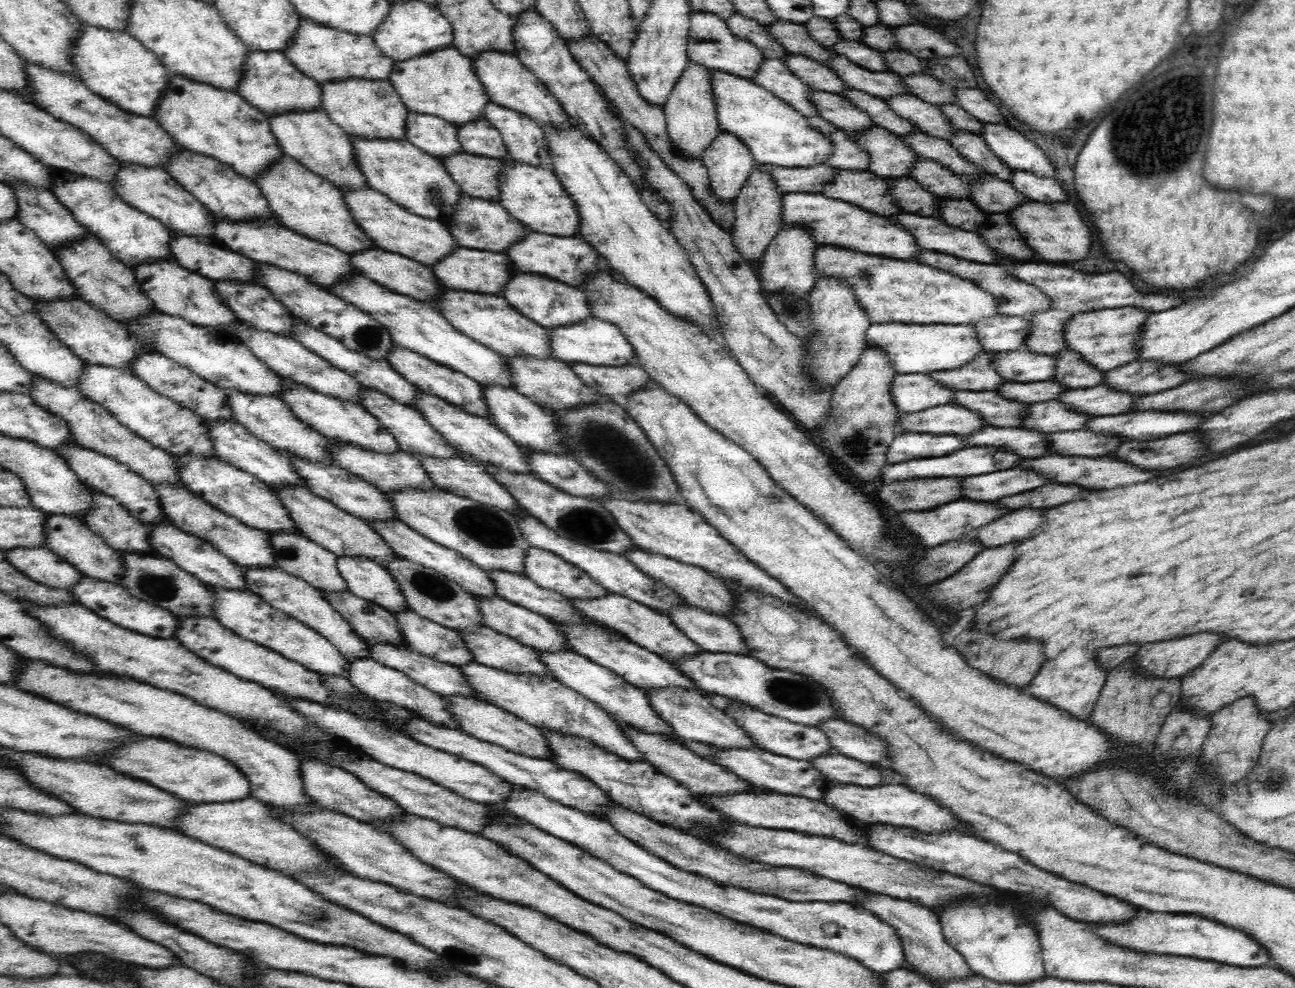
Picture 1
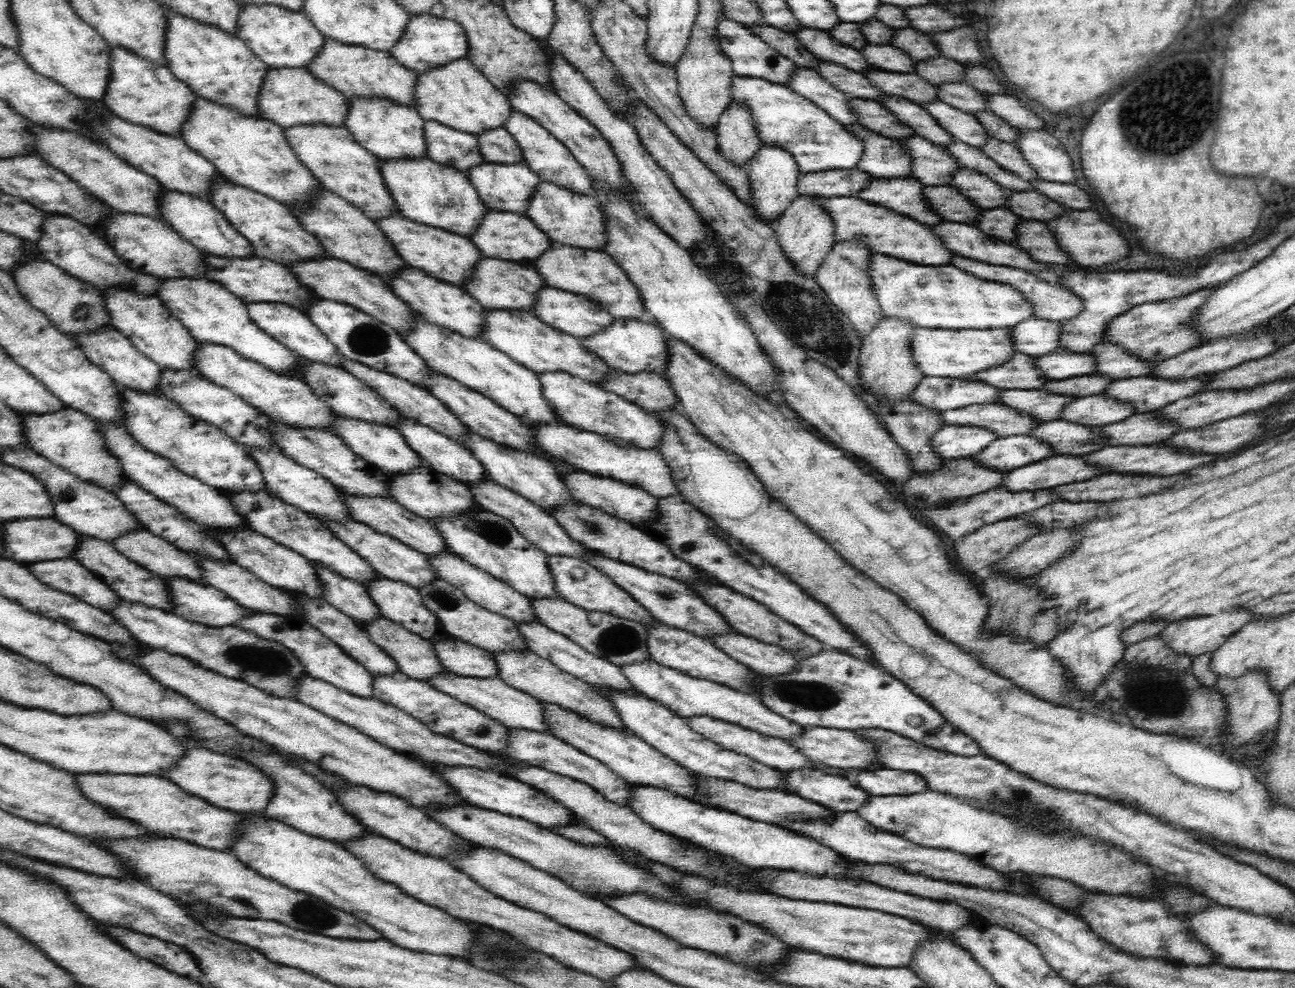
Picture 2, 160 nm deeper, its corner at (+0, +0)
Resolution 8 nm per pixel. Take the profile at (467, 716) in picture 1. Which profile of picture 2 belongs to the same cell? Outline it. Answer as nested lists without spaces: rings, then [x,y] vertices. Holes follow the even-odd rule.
[[[507,728],[507,749],[504,754],[527,765],[536,765],[537,768],[545,769],[547,772],[557,773],[560,776],[570,777],[572,780],[582,781],[589,784],[593,789],[597,789],[606,800],[613,801],[614,804],[628,806],[627,804],[627,784],[628,782],[616,775],[610,768],[602,762],[588,756],[585,752],[579,751],[571,744],[554,737],[552,734],[534,732],[529,729]]]

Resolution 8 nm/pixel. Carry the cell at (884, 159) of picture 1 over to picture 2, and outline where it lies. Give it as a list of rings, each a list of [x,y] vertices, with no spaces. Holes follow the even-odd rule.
[[[920,135],[902,142],[914,161],[912,177],[926,187],[951,187],[954,176],[964,170],[948,148],[940,147]]]

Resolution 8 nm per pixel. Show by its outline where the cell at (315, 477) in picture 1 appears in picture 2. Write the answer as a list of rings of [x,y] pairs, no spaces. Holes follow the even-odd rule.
[[[342,489],[337,490],[339,491],[339,498],[343,499],[354,521],[367,524],[378,532],[386,533],[386,535],[402,541],[406,546],[425,555],[450,552],[443,536],[439,534],[438,530],[435,530],[434,526],[431,526],[428,520],[406,510],[401,504],[389,497],[354,497]]]

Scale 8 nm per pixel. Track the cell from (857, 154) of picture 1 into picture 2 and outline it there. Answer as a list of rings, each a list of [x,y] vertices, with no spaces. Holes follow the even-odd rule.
[[[858,123],[848,126],[847,130],[863,143],[863,156],[856,166],[862,172],[876,179],[912,177],[914,161],[902,141],[882,136]]]

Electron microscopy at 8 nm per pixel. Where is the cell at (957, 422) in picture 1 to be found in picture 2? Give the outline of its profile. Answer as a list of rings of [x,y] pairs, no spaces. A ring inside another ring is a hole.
[[[975,404],[956,410],[943,411],[944,425],[978,426],[1000,437],[1028,435],[1042,422],[1034,420],[1026,412],[1010,408],[1006,404]]]

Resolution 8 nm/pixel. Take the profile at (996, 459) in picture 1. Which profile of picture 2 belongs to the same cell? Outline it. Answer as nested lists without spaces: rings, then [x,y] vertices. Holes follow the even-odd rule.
[[[1012,435],[991,441],[973,458],[991,470],[1014,470],[1056,455],[1053,448],[1039,438],[1028,435]]]

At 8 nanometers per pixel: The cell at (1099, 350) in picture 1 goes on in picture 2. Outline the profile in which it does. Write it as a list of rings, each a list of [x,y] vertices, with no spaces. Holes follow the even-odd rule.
[[[1222,285],[1190,292],[1189,295],[1180,296],[1177,299],[1164,300],[1159,303],[1144,303],[1132,307],[1128,312],[1122,313],[1110,321],[1103,332],[1103,340],[1100,342],[1117,344],[1124,351],[1134,355],[1136,359],[1151,360],[1152,362],[1154,360],[1160,362],[1188,352],[1200,346],[1199,335],[1191,330],[1191,321],[1195,320],[1195,312],[1211,293],[1220,288]]]

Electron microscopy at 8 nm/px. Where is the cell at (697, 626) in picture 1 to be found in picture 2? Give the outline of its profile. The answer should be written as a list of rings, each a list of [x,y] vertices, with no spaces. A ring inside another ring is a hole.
[[[741,633],[713,634],[711,644],[761,676],[794,673],[799,660],[778,646],[764,644]]]

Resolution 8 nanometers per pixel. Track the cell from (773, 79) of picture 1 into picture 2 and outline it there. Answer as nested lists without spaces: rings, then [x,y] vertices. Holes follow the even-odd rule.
[[[799,67],[786,85],[826,111],[838,122],[848,126],[860,124],[850,104],[852,97],[828,83],[815,70]]]

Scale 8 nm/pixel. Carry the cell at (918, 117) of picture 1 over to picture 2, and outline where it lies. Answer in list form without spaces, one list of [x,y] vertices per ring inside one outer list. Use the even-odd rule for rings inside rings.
[[[931,101],[923,107],[944,130],[961,143],[980,149],[991,139],[980,121],[971,113],[963,112],[942,101]]]

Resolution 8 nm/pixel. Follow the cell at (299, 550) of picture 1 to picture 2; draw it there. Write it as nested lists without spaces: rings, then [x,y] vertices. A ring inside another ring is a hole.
[[[315,565],[315,574],[323,584],[323,598],[340,612],[346,613],[357,625],[364,628],[365,622],[382,617],[376,603],[370,598],[367,587],[326,569],[324,565]]]

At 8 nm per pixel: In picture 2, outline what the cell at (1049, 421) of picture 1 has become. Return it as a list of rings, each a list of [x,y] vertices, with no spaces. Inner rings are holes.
[[[1100,394],[1073,400],[1061,412],[1060,419],[1088,427],[1102,427],[1126,420],[1134,413],[1136,412],[1133,404]]]

